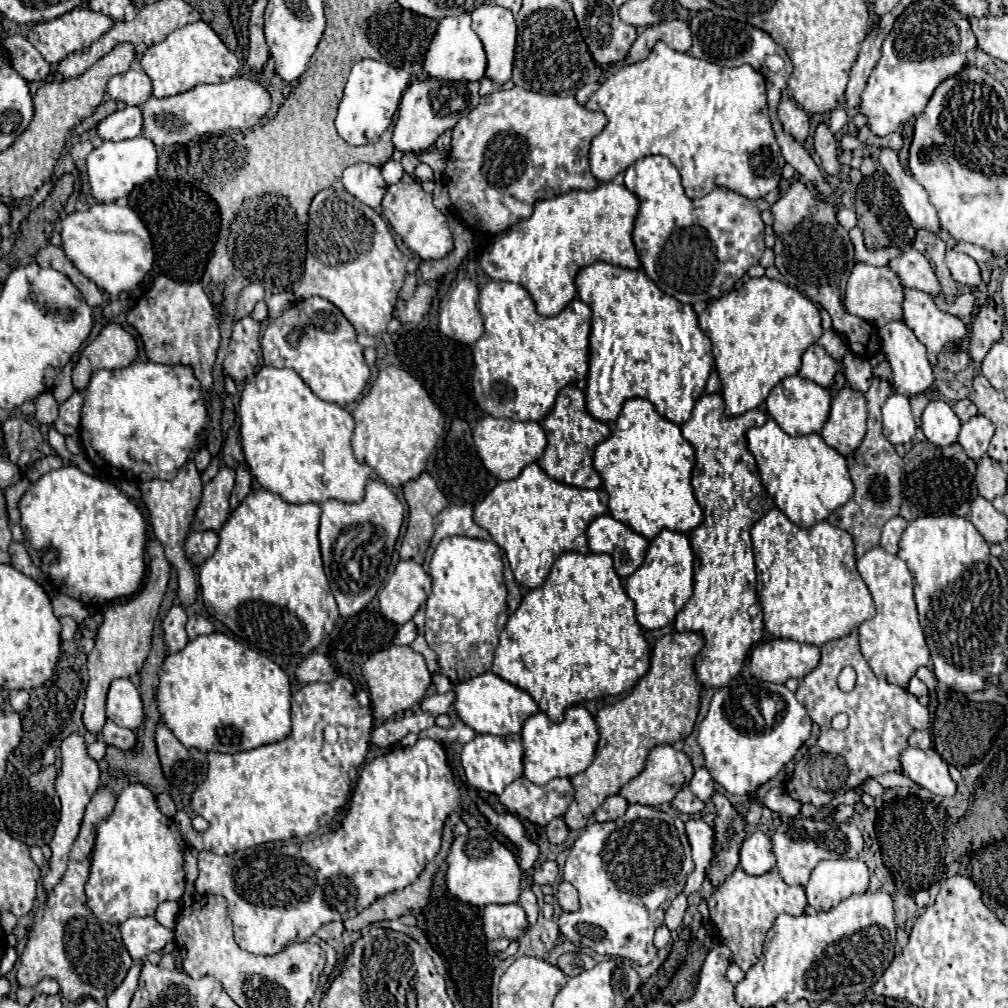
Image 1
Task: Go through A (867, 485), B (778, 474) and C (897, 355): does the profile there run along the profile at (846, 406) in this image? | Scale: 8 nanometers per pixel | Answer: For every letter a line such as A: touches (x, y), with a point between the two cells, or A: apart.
A: touches (866, 426)
B: touches (831, 447)
C: apart

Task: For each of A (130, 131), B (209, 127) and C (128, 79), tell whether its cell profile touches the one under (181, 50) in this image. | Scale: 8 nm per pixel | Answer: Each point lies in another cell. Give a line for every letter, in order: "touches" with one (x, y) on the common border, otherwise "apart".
A: apart
B: touches (195, 86)
C: touches (148, 77)

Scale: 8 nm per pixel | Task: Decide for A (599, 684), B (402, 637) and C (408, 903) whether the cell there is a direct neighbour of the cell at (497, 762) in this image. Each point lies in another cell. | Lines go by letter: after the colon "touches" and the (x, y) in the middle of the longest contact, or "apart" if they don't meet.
A: apart
B: apart
C: apart

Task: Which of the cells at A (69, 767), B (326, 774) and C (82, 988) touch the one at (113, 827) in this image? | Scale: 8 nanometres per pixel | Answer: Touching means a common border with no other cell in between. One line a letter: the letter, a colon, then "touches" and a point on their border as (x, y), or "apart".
A: apart
B: touches (182, 837)
C: touches (89, 869)

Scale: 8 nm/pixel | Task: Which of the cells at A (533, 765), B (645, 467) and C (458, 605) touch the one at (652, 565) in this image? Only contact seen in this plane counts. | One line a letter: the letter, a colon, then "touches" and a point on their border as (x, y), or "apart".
A: apart
B: touches (669, 530)
C: apart

